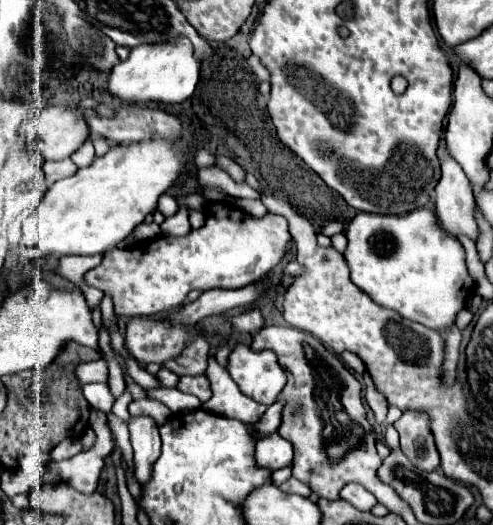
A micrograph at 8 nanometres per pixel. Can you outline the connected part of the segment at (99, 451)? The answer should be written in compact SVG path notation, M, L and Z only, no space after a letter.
M91 409L89 425L93 425L97 433L97 441L89 451L83 451L67 461L61 463L49 463L49 469L55 469L65 483L75 487L83 493L93 493L97 489L97 481L101 475L101 469L105 465L105 459L115 451L117 443L115 437L107 425L105 413Z

